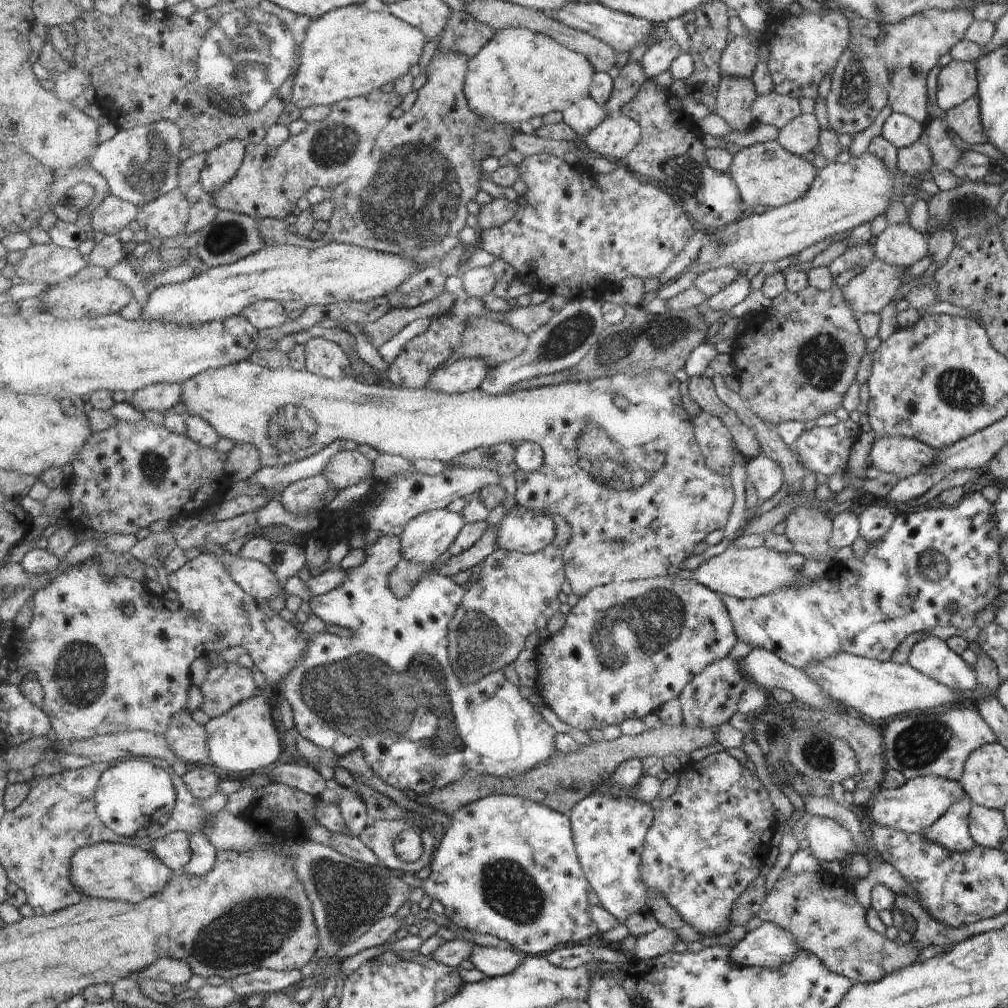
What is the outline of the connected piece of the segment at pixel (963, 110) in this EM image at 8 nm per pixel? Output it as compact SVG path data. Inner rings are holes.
M976 96L964 100L953 109L944 111L942 121L951 134L957 135L967 144L985 142L979 122L979 105Z

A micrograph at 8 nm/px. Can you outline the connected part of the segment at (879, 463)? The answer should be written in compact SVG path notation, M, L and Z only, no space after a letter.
M876 436L869 450L869 466L874 466L883 475L893 473L899 479L923 473L925 466L935 462L937 450L917 442L914 438L899 436Z

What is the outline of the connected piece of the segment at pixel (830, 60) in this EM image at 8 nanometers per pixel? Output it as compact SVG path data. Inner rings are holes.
M839 9L824 10L823 15L802 12L795 16L787 10L766 16L765 34L769 56L765 64L773 82L773 91L791 98L818 98L817 86L822 78L831 74L843 50L847 48L849 36L855 32L847 20L847 14Z

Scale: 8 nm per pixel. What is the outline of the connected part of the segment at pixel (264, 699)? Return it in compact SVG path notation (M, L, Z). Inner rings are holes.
M262 690L259 694L249 700L234 706L218 717L213 717L206 725L209 734L209 754L214 766L222 768L226 772L261 772L267 771L277 763L284 752L284 743L277 732L277 726L271 716L267 690Z

